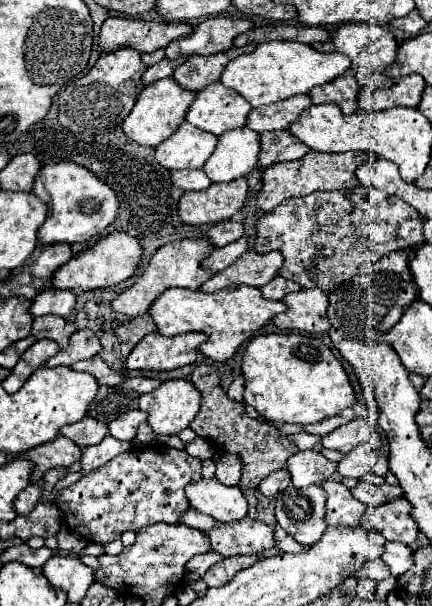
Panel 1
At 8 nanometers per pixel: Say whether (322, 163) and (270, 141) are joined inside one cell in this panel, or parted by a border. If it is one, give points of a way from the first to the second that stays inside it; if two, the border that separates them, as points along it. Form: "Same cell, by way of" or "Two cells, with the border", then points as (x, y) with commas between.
Two cells, with the border (265, 168), (268, 168), (273, 164), (277, 164), (277, 162), (298, 160), (299, 158), (303, 158), (303, 156), (306, 156), (311, 150)

